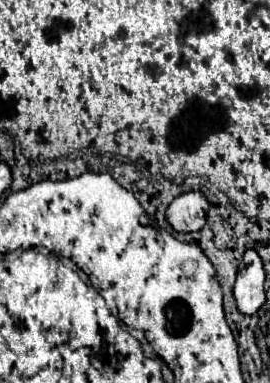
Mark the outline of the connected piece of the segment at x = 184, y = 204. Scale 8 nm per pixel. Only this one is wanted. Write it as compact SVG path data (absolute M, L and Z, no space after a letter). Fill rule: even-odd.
M186 192L174 198L166 210L166 218L176 232L198 232L206 224L208 200L202 192Z

